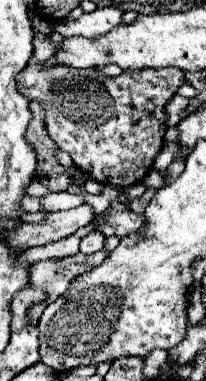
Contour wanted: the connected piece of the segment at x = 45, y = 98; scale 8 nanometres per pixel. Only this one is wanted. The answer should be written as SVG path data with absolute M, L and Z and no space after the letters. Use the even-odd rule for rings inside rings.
M44 34L34 36L34 54L30 64L16 76L18 90L28 100L38 100L46 110L46 130L48 136L56 142L56 146L70 154L76 168L80 168L88 178L114 186L114 188L128 188L144 180L150 172L156 154L162 150L162 138L166 132L166 104L184 84L184 72L178 68L146 68L140 72L122 72L116 78L104 76L98 68L84 68L74 70L70 66L52 66L44 70L44 62L52 58L56 52L56 44L50 42Z

